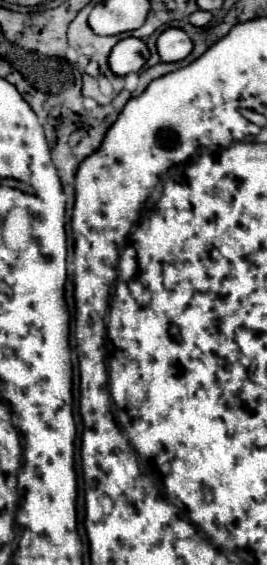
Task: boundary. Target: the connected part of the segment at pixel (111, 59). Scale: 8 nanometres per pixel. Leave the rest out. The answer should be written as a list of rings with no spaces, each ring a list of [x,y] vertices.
[[[124,38],[112,48],[112,52],[108,56],[108,64],[116,76],[126,76],[130,72],[140,72],[148,54],[150,52],[142,40]]]

